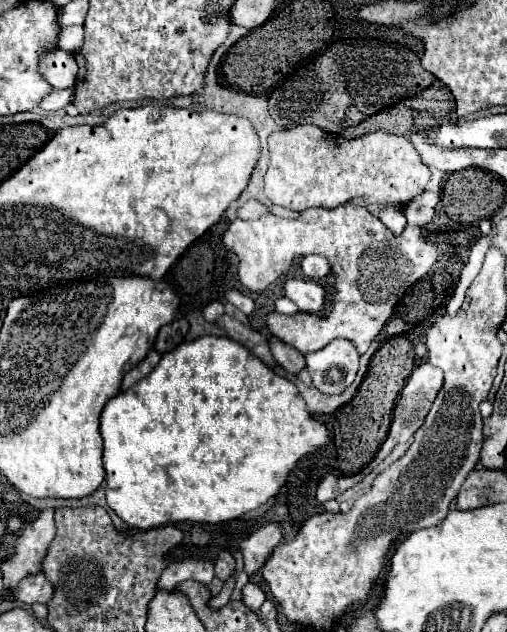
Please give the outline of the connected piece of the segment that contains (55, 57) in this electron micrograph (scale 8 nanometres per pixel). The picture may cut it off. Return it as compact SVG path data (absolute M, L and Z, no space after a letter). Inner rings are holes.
M57 48L55 52L43 56L39 72L43 72L43 78L54 89L66 89L76 84L78 65L71 52Z

